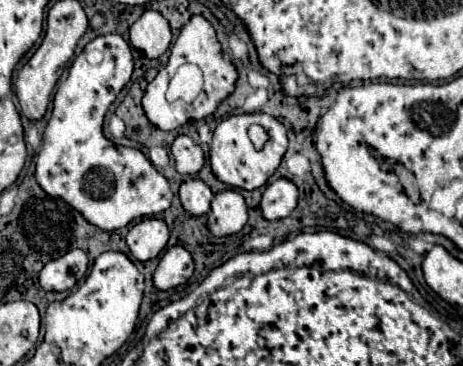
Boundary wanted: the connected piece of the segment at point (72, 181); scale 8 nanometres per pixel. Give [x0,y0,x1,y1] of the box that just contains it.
[35,35,173,231]

